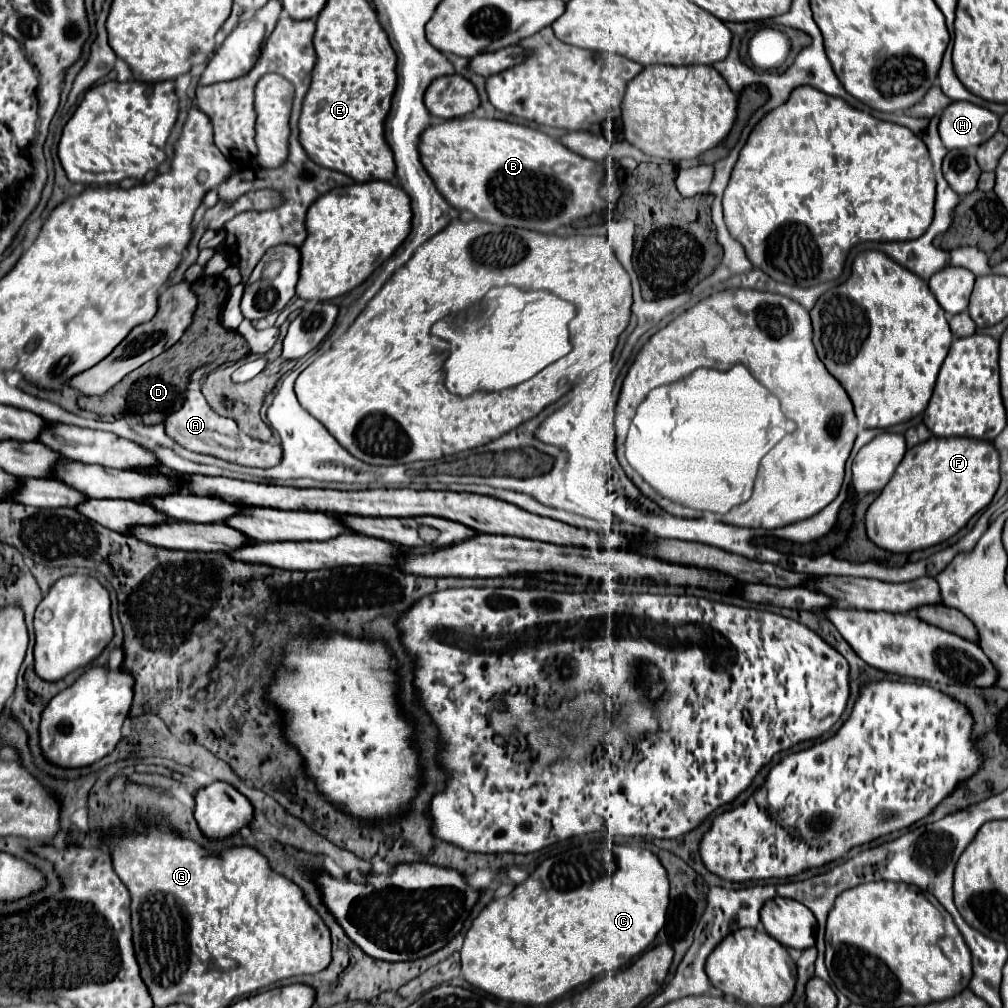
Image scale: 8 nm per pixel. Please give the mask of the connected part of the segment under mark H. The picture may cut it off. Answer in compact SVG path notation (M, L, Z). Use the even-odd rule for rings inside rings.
M953 101L941 115L939 135L947 149L965 149L981 145L999 129L999 115L985 107Z

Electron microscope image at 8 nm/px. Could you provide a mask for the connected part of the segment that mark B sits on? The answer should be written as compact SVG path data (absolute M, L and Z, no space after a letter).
M469 115L457 117L425 129L425 133L421 135L419 151L421 161L439 193L455 209L469 211L479 221L503 227L531 229L537 233L553 233L559 227L567 227L573 221L603 209L603 205L607 205L611 211L617 207L617 197L615 201L605 201L601 193L601 185L607 179L607 167L603 163L585 159L569 151L561 141L549 137L547 133L525 125L515 125L497 119L477 119Z

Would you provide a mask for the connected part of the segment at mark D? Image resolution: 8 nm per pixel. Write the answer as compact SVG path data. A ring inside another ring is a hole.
M201 277L193 283L193 291L199 297L199 305L193 317L193 325L185 331L185 335L165 353L155 357L153 361L141 365L137 371L129 373L117 387L113 387L103 397L79 397L79 407L93 411L97 415L135 415L145 425L163 423L169 413L177 411L183 403L185 389L189 383L191 373L203 365L223 365L229 361L239 361L241 355L249 355L247 341L237 333L229 331L221 325L219 315L221 307L225 305L225 297L229 285L225 279L215 277ZM237 355L237 357L235 357Z

